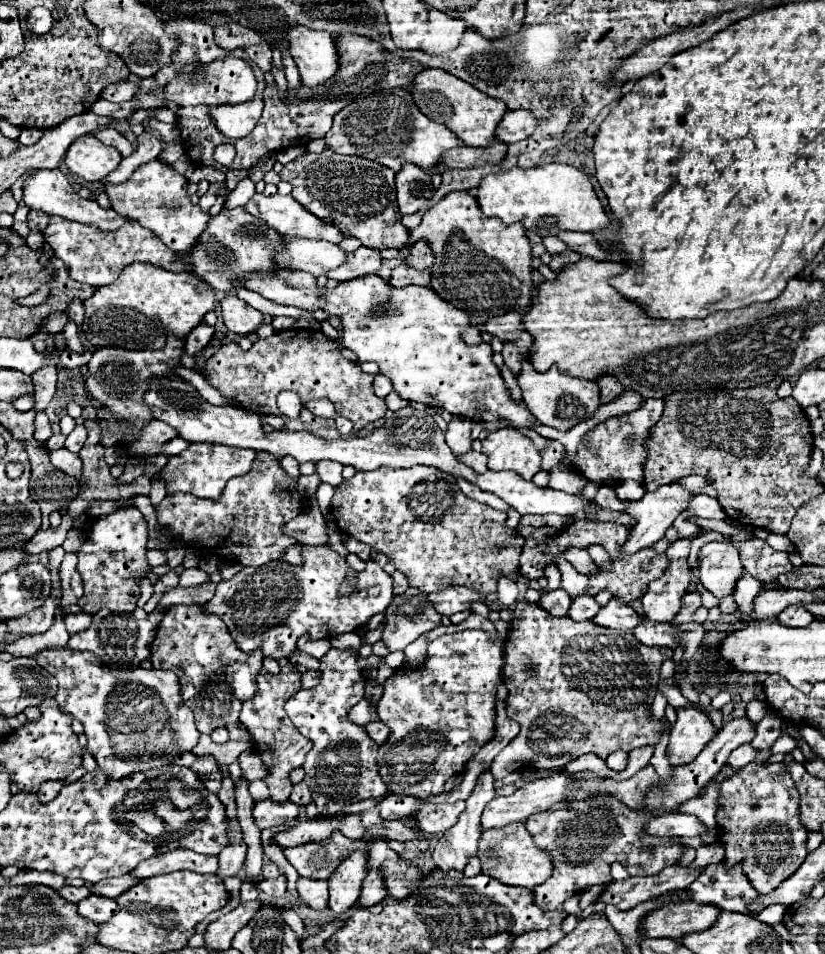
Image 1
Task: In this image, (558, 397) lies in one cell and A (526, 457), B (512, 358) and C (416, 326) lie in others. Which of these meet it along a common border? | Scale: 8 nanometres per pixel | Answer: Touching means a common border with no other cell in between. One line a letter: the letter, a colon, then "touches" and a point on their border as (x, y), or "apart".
A: apart
B: touches (521, 367)
C: touches (529, 410)

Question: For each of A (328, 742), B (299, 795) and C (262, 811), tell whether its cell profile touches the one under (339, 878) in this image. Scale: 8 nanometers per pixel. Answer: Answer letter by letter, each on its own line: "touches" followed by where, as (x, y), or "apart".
A: apart
B: apart
C: apart

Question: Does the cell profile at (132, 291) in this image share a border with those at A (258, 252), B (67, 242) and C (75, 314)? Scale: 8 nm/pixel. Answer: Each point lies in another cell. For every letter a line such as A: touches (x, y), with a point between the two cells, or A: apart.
A: touches (204, 280)
B: touches (146, 263)
C: touches (84, 313)

